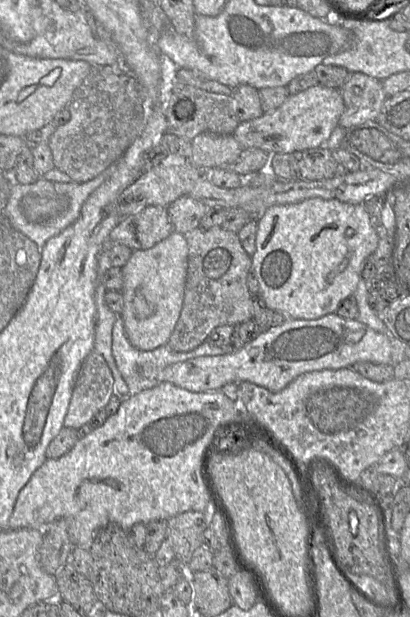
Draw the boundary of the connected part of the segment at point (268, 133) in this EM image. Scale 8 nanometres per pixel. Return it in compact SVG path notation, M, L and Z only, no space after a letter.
M318 84L295 95L289 95L273 112L266 112L256 119L240 122L233 136L243 149L258 148L269 154L318 148L328 140L334 128L338 126L343 110L344 102L340 90Z

